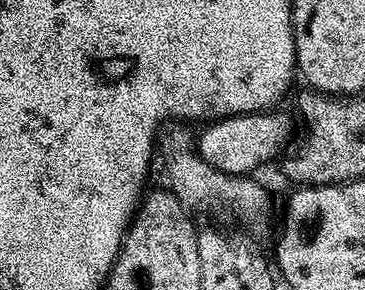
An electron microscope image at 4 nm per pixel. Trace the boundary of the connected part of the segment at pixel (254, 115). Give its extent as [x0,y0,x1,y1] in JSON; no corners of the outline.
[196,110,295,176]

